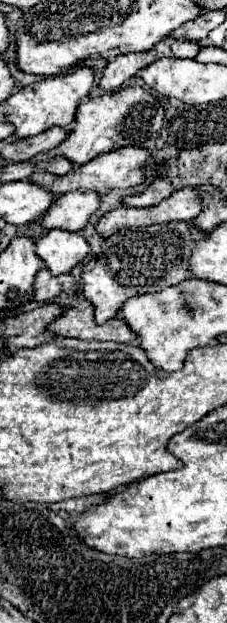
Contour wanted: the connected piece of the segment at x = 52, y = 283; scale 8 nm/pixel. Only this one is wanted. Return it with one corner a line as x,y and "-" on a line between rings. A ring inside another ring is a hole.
40,270
34,278
34,300
40,304
52,302
56,296
60,296
62,290
76,290
76,280
72,276
66,276
68,280
62,282
62,278
52,278
48,270

